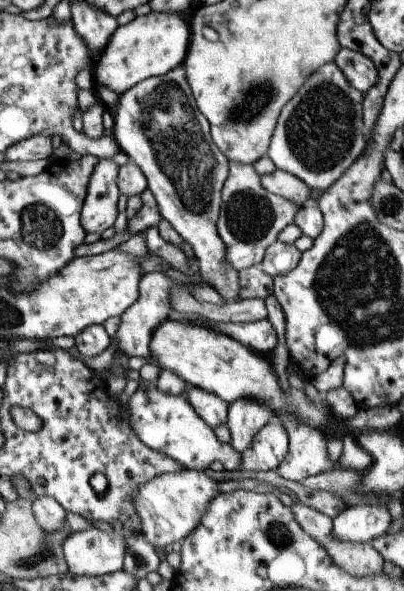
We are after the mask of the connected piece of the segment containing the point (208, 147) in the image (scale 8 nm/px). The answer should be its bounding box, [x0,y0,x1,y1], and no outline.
[112,65,241,303]

